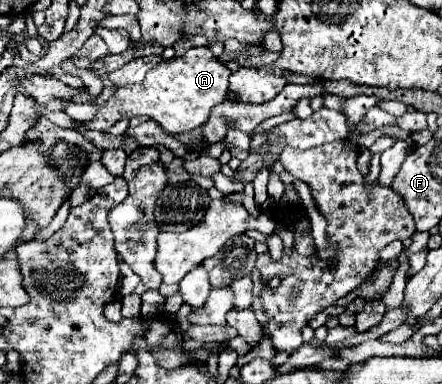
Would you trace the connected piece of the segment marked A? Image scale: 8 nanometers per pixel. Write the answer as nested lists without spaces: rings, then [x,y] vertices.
[[[208,46],[190,48],[184,56],[162,60],[160,64],[156,64],[146,74],[142,84],[116,88],[114,96],[104,106],[98,108],[94,120],[78,124],[88,130],[108,130],[122,114],[128,114],[128,118],[132,116],[152,118],[170,134],[190,132],[206,124],[210,118],[210,110],[226,100],[230,74],[232,72],[228,70],[228,66],[222,64]]]

